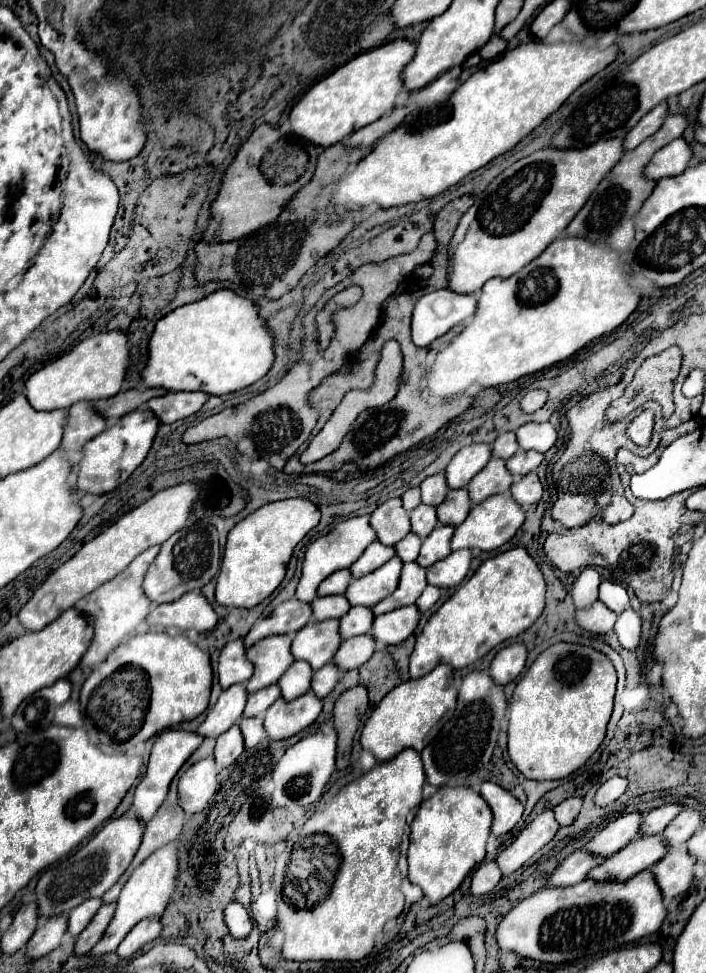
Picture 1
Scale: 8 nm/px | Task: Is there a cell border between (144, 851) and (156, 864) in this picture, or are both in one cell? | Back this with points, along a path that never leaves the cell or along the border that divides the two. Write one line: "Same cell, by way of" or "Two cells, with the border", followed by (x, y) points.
Two cells, with the border (117, 901), (124, 884), (130, 879), (132, 872), (158, 848), (162, 848), (162, 846), (179, 839)

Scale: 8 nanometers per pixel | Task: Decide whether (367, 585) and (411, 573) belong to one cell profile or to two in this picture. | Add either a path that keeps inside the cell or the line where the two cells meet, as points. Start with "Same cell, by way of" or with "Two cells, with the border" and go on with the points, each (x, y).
Two cells, with the border (372, 608), (396, 591), (403, 563)

